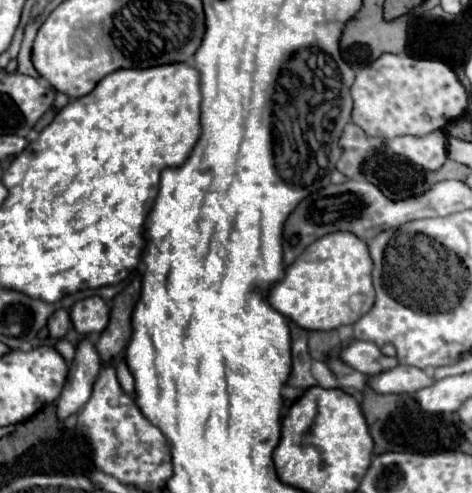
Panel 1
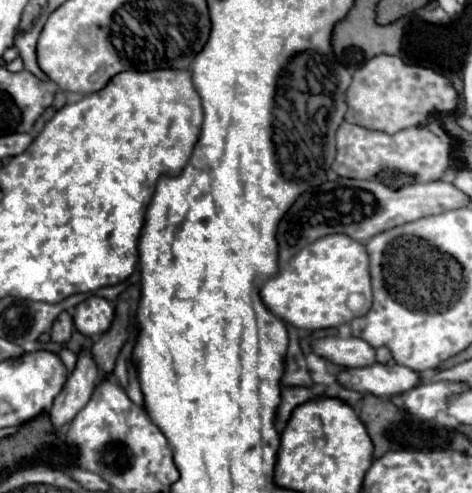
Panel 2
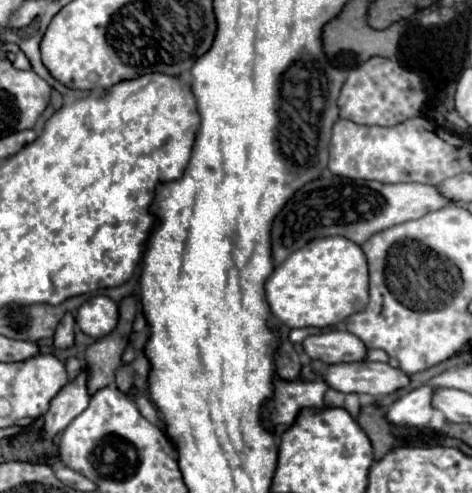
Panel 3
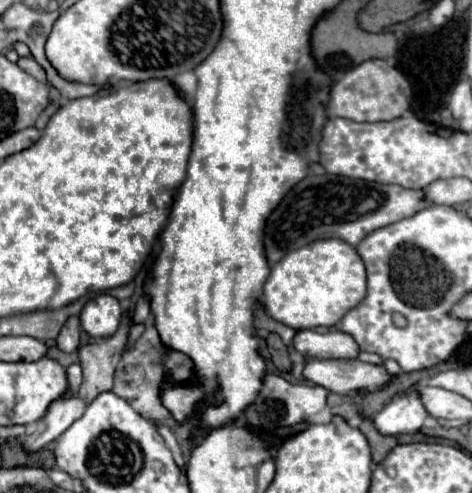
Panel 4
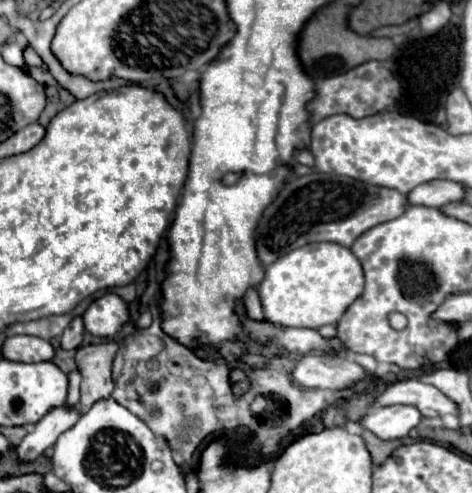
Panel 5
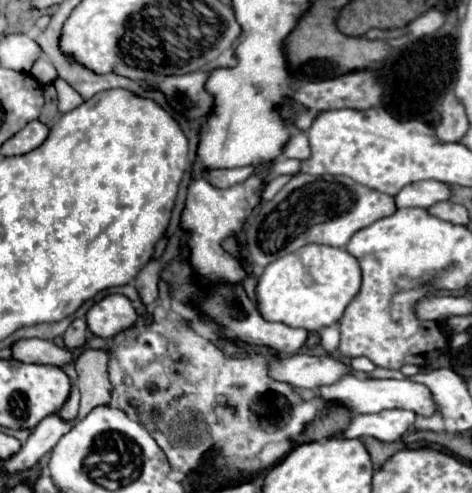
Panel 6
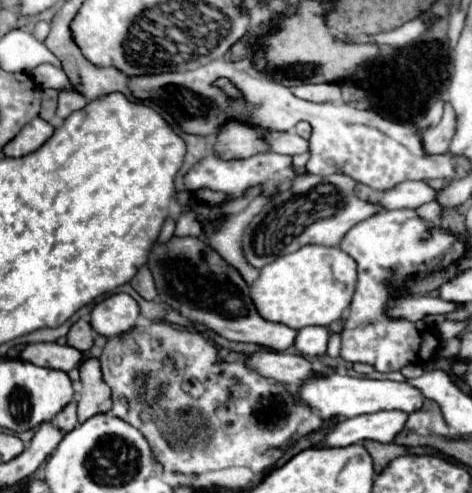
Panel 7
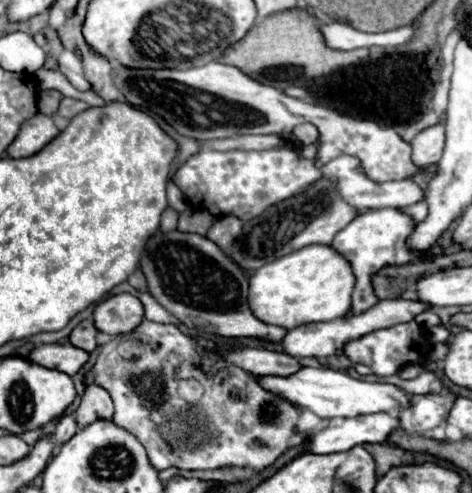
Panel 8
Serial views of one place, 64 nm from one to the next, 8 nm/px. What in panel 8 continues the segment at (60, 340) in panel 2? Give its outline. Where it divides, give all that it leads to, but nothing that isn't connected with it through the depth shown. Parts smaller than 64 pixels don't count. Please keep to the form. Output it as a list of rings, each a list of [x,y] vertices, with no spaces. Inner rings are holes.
[[[88,318],[88,320],[82,320],[82,322],[72,330],[70,342],[72,342],[74,346],[86,350],[86,352],[92,352],[92,350],[98,346],[96,336],[98,336],[98,330],[96,330],[96,326],[94,326],[94,320]]]

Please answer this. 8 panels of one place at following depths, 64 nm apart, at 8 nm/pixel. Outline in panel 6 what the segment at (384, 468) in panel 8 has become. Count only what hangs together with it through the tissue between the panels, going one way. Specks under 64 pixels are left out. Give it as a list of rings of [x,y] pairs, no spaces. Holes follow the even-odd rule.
[[[362,438],[362,442],[364,442],[366,450],[368,450],[370,456],[372,456],[374,470],[380,470],[380,466],[382,466],[388,458],[392,458],[396,452],[400,452],[402,448],[406,448],[402,442],[390,442],[390,444],[386,444],[386,442],[380,442],[380,440],[374,440],[374,438]]]

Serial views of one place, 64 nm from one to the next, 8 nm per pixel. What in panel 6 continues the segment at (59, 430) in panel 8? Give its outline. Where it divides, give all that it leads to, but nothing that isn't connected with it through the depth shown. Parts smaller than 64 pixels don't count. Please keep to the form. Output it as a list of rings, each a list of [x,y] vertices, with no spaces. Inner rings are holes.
[[[72,388],[68,402],[64,404],[64,408],[58,412],[58,416],[64,416],[64,420],[76,420],[78,414],[78,402],[80,402],[80,394],[76,388]]]

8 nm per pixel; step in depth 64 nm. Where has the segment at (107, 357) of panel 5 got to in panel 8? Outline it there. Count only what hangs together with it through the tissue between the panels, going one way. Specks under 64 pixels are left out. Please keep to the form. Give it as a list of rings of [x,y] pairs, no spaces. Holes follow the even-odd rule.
[[[88,374],[88,384],[82,402],[74,414],[78,428],[86,428],[88,424],[92,424],[92,420],[112,420],[112,414],[114,414],[114,404],[110,394],[104,388],[96,386],[92,382],[92,376]]]

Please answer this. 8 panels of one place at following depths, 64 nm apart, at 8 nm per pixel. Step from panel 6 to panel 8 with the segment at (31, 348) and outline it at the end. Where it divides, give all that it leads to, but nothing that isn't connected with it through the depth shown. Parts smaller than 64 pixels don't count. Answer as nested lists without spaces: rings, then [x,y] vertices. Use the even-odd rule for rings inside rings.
[[[44,344],[30,354],[32,362],[66,372],[68,376],[74,376],[76,372],[80,372],[88,362],[88,358],[90,358],[90,352],[84,352],[82,348],[76,348],[72,344]]]

